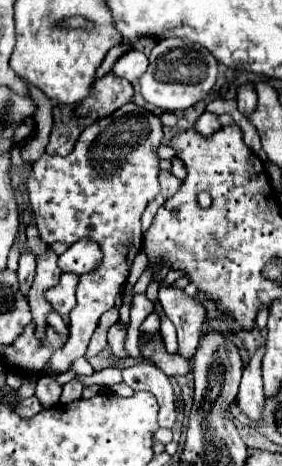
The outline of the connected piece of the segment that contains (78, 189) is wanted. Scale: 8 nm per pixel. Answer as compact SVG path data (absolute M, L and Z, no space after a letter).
M126 103L116 113L86 127L68 157L44 153L34 163L32 175L28 177L28 191L42 241L52 245L56 241L94 239L104 253L102 265L78 279L78 303L70 313L70 339L64 349L56 351L50 363L60 373L70 369L74 359L86 355L100 315L114 307L116 295L124 289L132 261L142 247L142 211L160 193L160 159L156 155L160 141L160 117L134 103Z

